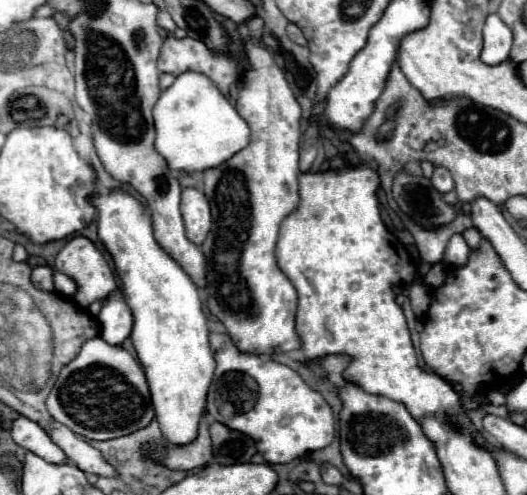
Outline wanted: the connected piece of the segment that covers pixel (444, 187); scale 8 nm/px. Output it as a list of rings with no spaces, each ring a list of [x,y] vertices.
[[[434,168],[434,176],[432,176],[432,184],[438,192],[450,192],[454,188],[454,180],[448,174],[448,170],[444,168]]]

